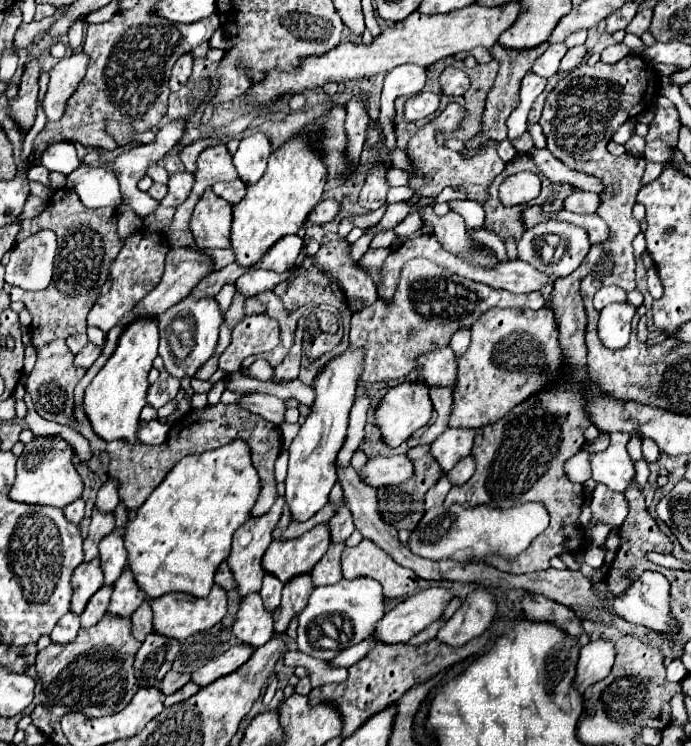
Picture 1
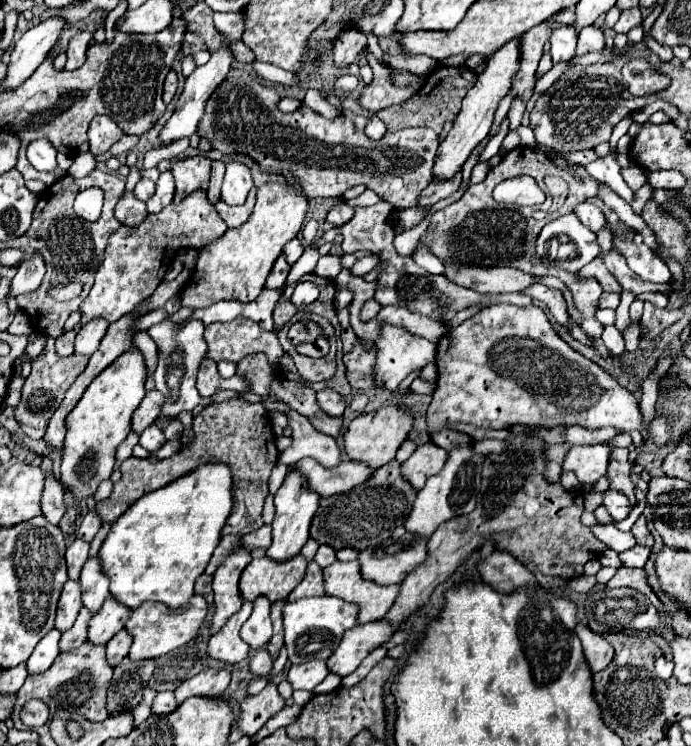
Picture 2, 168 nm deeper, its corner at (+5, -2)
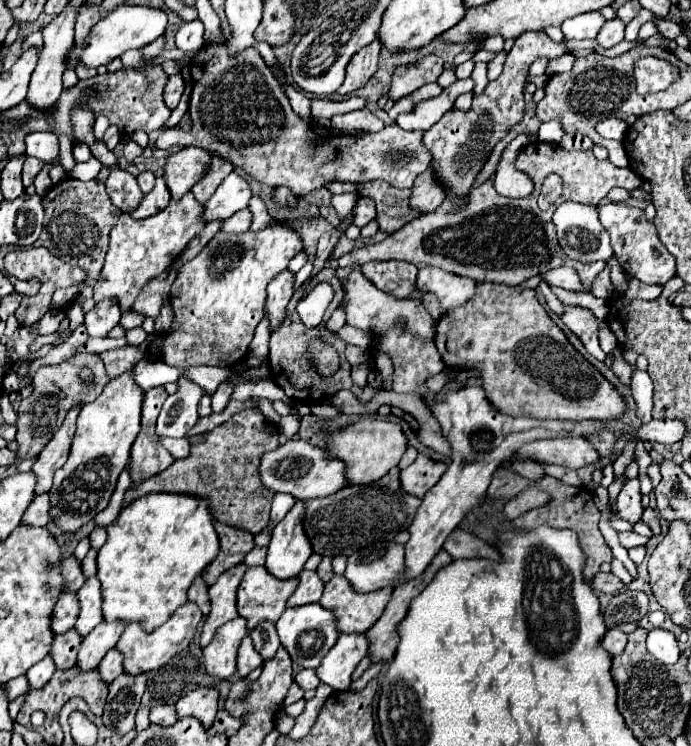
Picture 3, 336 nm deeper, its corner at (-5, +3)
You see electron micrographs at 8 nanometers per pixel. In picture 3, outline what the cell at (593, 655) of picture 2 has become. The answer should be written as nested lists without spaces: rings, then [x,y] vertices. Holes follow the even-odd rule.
[[[610,629],[606,635],[604,635],[604,639],[602,639],[602,647],[614,657],[614,655],[618,655],[620,651],[624,651],[624,647],[626,647],[626,633],[622,633],[620,629]]]

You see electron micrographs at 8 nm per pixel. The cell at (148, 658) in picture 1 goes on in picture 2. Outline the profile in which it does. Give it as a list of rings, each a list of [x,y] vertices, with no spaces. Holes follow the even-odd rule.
[[[124,658],[120,666],[114,670],[110,690],[106,694],[106,710],[108,714],[118,712],[130,712],[136,708],[136,704],[142,700],[142,692],[146,688],[146,682],[150,680],[154,672],[154,662],[132,662]]]

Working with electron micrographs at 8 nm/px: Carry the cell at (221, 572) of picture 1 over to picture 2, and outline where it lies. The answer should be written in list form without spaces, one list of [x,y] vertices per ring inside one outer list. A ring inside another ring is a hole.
[[[202,574],[202,576],[198,578],[198,582],[194,584],[194,592],[196,592],[196,594],[202,594],[202,596],[206,598],[208,606],[212,606],[212,604],[214,604],[214,592],[212,592],[212,576],[208,576],[208,574]]]

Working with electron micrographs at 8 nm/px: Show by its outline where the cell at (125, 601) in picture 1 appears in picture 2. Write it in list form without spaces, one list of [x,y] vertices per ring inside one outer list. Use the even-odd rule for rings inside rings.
[[[112,596],[106,598],[104,606],[100,608],[98,614],[94,614],[90,618],[90,626],[88,626],[88,642],[98,646],[98,644],[108,644],[110,638],[114,634],[118,634],[126,620],[130,618],[130,608],[122,606],[120,602],[116,602]]]

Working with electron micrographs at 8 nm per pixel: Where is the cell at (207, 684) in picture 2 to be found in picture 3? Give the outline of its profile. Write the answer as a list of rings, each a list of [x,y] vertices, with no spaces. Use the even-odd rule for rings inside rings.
[[[198,687],[198,689],[186,693],[176,703],[178,717],[194,715],[194,717],[200,717],[200,721],[204,721],[204,725],[210,727],[218,713],[218,699],[220,699],[220,693],[214,687]]]

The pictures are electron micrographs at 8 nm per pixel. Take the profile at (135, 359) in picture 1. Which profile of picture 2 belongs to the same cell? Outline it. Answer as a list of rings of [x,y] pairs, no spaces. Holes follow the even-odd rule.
[[[138,348],[126,350],[86,388],[76,408],[66,418],[66,440],[62,448],[60,482],[76,500],[92,496],[102,480],[108,480],[114,468],[114,452],[130,434],[132,412],[142,402],[146,388],[146,364]]]

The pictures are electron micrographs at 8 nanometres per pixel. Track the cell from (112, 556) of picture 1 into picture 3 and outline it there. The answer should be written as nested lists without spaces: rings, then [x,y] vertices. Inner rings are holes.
[[[96,575],[88,577],[84,587],[78,591],[78,599],[80,599],[80,615],[76,621],[76,629],[86,635],[90,629],[94,629],[98,623],[104,621],[102,617],[102,587]]]

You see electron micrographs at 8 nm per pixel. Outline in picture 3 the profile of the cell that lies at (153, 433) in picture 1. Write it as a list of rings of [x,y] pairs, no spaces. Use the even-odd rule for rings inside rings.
[[[160,437],[160,443],[172,453],[174,459],[184,459],[188,457],[188,451],[190,451],[190,443],[186,437],[182,439],[172,439],[172,437]]]

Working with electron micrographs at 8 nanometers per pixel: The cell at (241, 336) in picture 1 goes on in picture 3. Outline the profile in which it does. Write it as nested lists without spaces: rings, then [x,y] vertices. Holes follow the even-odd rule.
[[[272,221],[262,231],[246,231],[240,235],[216,233],[216,237],[190,261],[182,267],[176,281],[170,289],[170,305],[174,309],[174,323],[162,343],[162,361],[172,367],[190,367],[190,365],[228,365],[246,359],[248,345],[252,341],[254,329],[264,317],[266,303],[266,285],[276,277],[276,273],[288,267],[288,261],[302,249],[302,237],[286,221]]]

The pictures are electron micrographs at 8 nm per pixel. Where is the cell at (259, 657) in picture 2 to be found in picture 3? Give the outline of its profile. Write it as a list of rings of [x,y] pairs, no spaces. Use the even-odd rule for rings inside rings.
[[[244,637],[242,645],[240,645],[240,653],[238,653],[238,673],[242,677],[246,677],[250,671],[254,671],[256,667],[262,667],[264,659],[262,655],[254,649],[252,645],[252,639],[250,637]]]

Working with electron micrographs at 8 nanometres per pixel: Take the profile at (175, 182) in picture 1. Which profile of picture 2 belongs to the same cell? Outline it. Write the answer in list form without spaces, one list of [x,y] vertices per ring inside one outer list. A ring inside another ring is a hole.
[[[162,172],[158,182],[156,182],[156,192],[154,196],[146,202],[148,214],[160,212],[164,206],[168,206],[174,198],[174,176],[170,172]]]

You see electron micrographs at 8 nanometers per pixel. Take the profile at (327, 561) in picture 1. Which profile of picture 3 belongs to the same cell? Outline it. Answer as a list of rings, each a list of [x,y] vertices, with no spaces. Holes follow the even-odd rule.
[[[302,571],[300,573],[300,585],[288,599],[288,607],[296,605],[306,605],[306,603],[316,603],[320,601],[324,591],[324,581],[318,577],[318,571]]]

